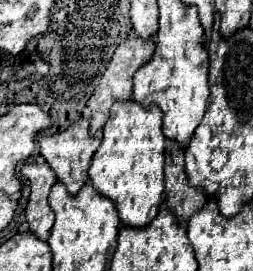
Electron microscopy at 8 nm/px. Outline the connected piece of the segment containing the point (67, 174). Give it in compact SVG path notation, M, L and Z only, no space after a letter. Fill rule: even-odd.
M88 118L86 122L74 122L60 134L40 138L40 154L72 196L88 182L88 166L98 146L100 140L88 132Z

